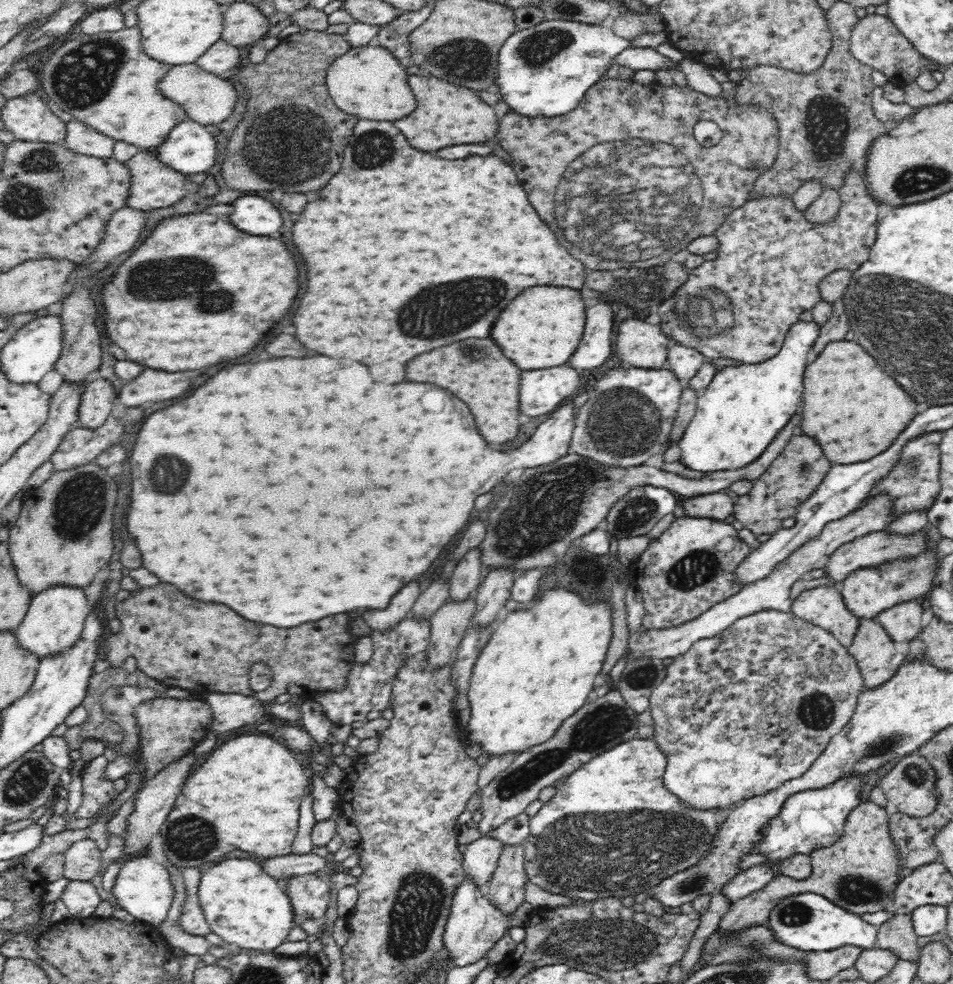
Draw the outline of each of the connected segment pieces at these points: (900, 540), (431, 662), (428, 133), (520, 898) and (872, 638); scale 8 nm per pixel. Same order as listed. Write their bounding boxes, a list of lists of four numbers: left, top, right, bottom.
[[823,531,926,588],[424,597,474,671],[394,76,499,152],[484,845,526,915],[847,619,905,689]]

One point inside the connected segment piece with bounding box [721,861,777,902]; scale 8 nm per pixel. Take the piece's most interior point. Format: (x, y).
(754, 878)

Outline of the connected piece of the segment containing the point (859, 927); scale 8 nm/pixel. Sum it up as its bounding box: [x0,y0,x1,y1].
[766,893,878,952]

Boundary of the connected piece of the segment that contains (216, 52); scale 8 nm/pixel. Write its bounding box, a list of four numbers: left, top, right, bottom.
[195,39,242,77]

